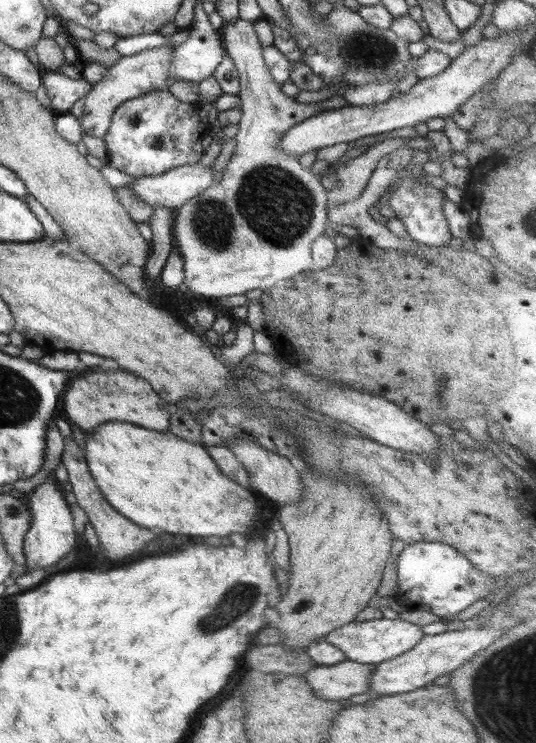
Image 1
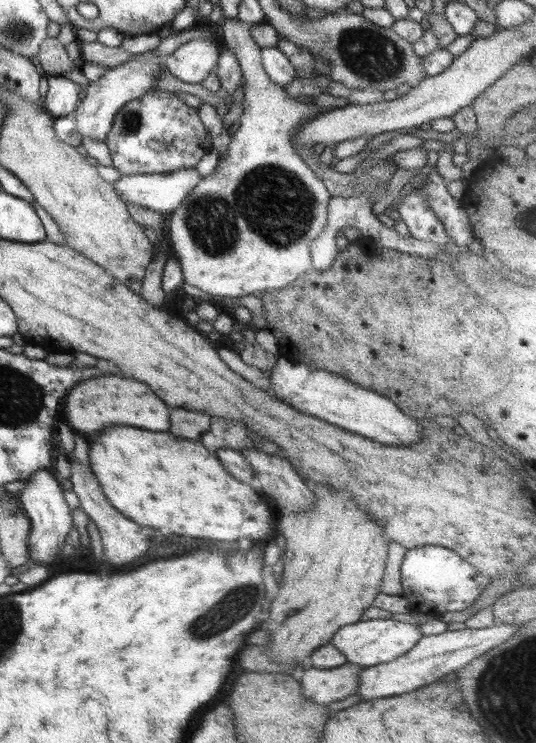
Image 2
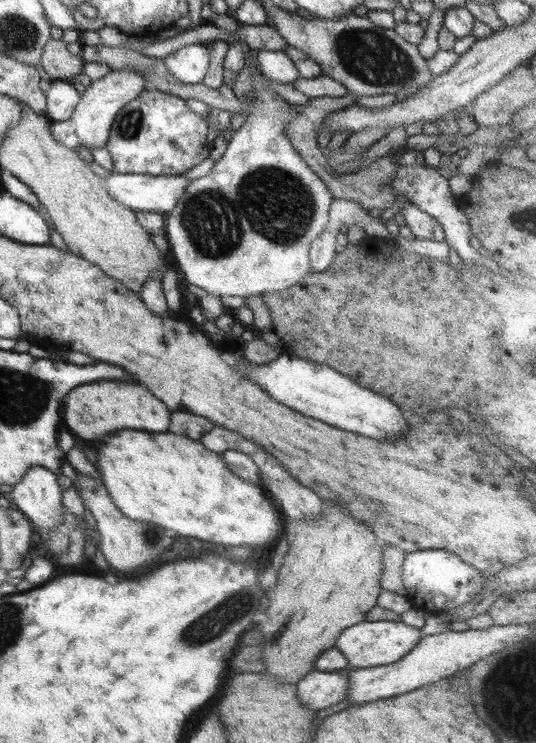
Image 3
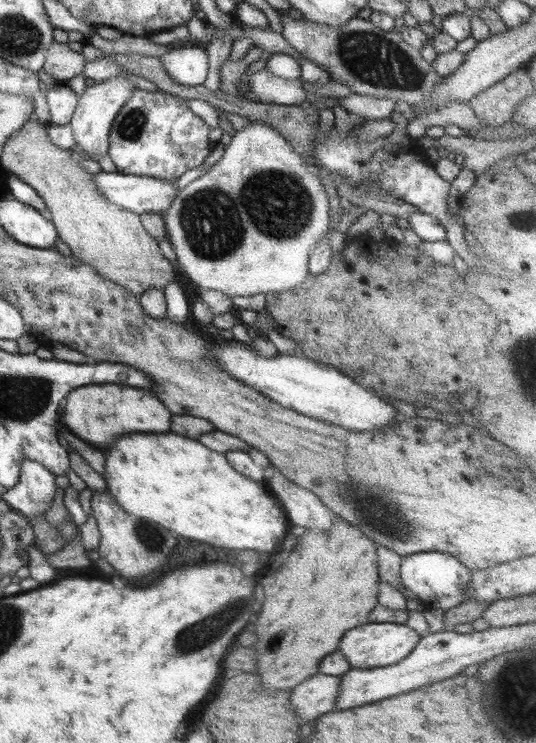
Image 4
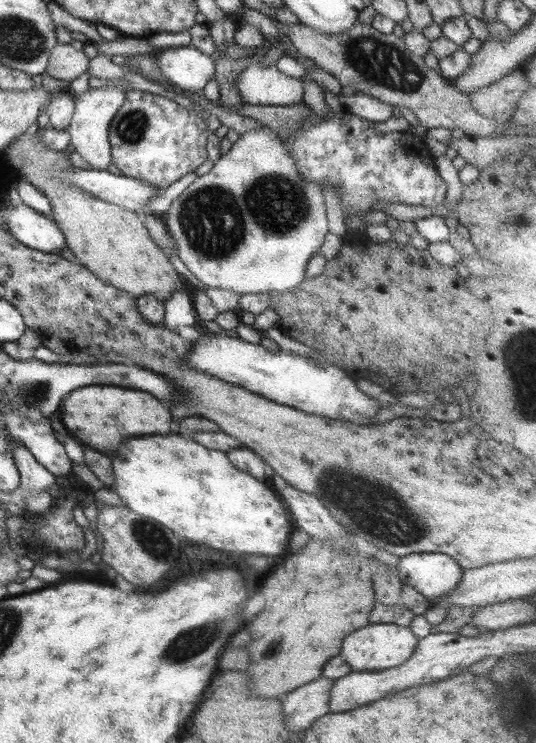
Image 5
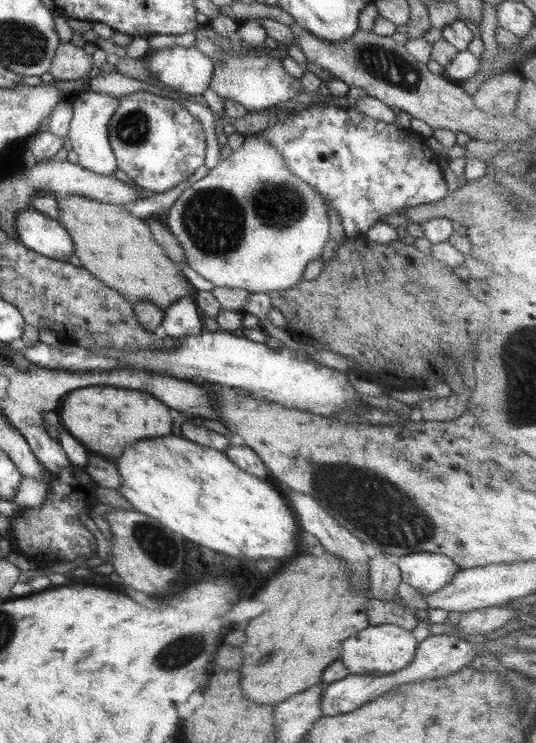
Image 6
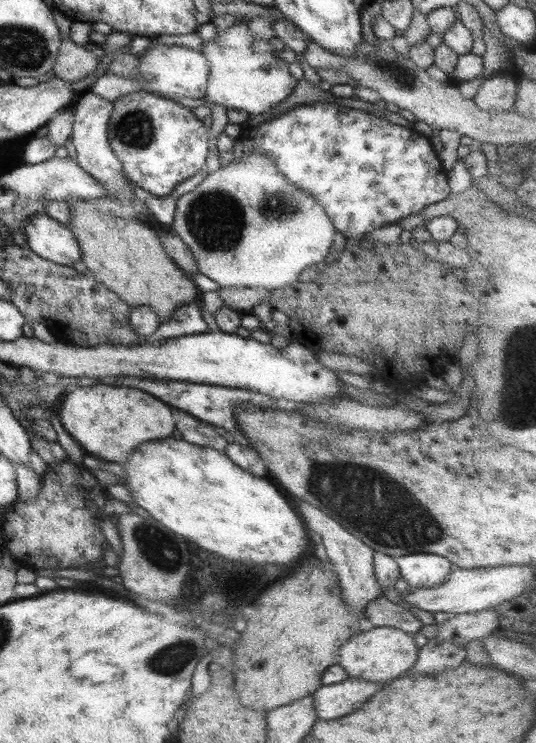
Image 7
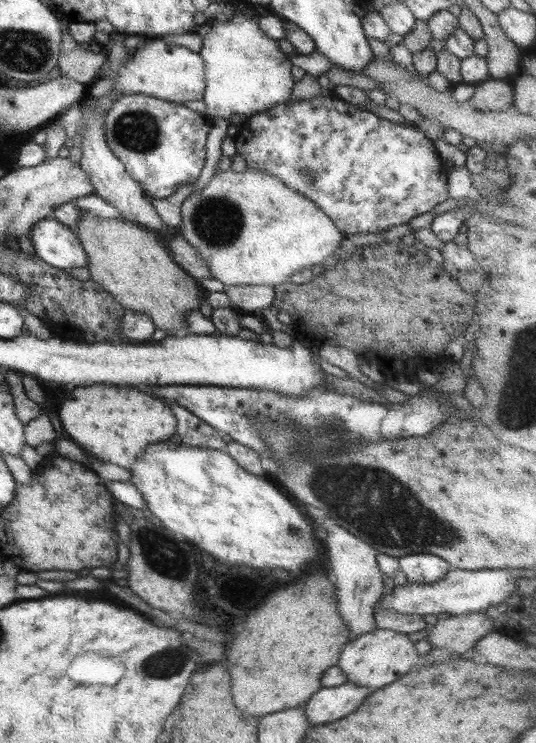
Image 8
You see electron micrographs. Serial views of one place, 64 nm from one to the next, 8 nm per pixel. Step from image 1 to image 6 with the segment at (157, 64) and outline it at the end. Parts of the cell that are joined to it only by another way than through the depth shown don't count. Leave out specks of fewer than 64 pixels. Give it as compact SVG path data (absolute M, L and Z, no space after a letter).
M92 90L83 91L73 100L73 117L67 134L72 142L72 150L78 154L78 164L105 176L114 176L118 169L116 155L109 141L109 122L120 105L120 96L108 96Z

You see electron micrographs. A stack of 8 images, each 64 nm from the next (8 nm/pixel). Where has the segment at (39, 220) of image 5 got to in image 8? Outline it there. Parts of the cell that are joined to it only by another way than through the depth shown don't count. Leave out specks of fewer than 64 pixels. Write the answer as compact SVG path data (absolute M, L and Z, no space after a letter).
M55 218L40 220L30 234L36 256L44 263L69 271L88 265L88 255L77 234Z

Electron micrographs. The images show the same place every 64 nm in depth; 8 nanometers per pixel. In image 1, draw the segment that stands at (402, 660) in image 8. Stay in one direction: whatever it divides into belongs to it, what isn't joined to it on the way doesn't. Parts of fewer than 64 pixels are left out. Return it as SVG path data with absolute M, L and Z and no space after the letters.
M382 617L366 622L350 622L320 638L319 642L329 642L341 650L348 660L360 664L380 664L381 662L392 660L409 650L412 650L424 637L422 627L416 626L404 619L388 619Z

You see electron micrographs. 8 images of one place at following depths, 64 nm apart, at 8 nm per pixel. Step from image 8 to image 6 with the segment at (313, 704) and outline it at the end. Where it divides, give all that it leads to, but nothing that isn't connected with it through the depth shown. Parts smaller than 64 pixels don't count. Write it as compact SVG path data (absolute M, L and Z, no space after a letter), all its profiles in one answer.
M450 634L430 635L422 642L418 643L416 654L412 662L394 672L394 674L386 674L386 676L370 676L370 674L349 674L346 678L326 683L322 689L322 699L320 699L320 708L322 708L323 716L339 716L354 712L356 708L360 708L364 703L370 702L376 697L394 689L394 687L408 682L422 681L428 679L442 678L450 676L452 673L460 671L461 668L469 666L470 662L481 651L477 646L471 644L465 638Z

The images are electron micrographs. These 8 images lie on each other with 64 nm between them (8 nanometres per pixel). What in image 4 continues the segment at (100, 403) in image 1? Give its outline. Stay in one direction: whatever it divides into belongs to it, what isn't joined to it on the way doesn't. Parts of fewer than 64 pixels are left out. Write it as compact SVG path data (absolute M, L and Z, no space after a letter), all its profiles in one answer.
M90 384L76 388L66 396L62 410L62 424L78 438L94 448L112 448L114 442L128 432L146 434L168 433L171 428L170 410L148 390L116 386L116 384Z

